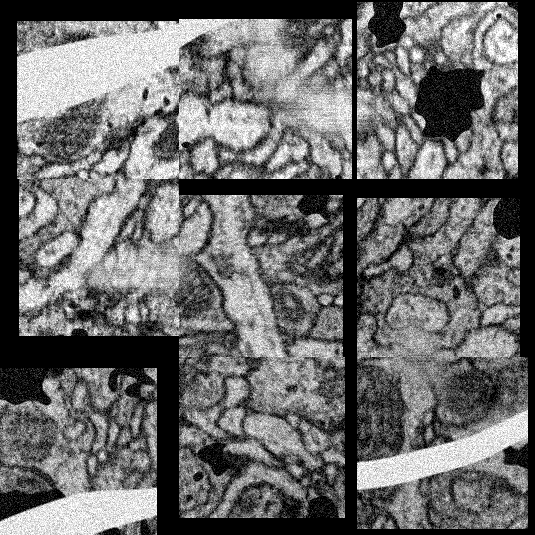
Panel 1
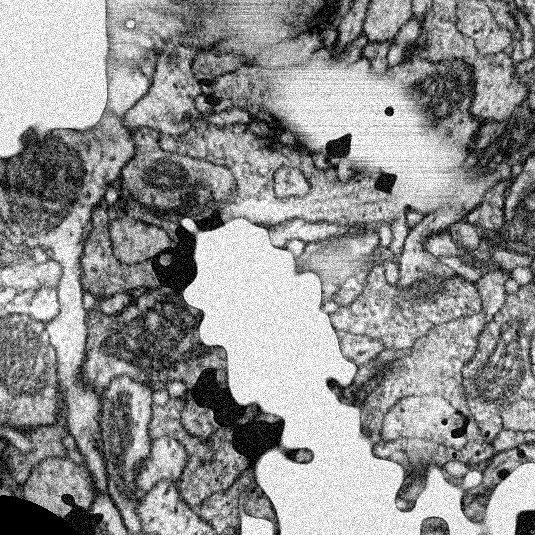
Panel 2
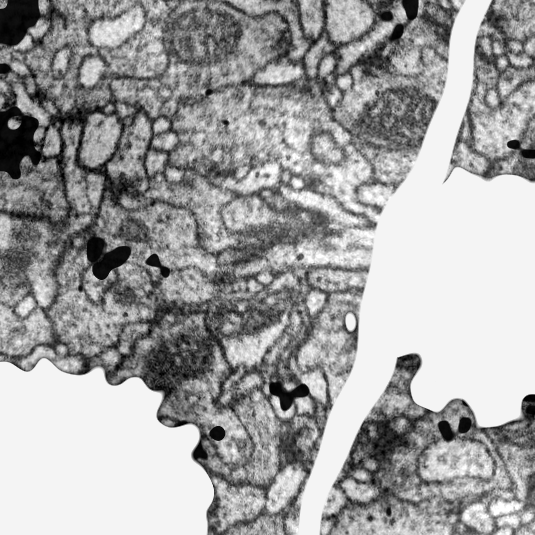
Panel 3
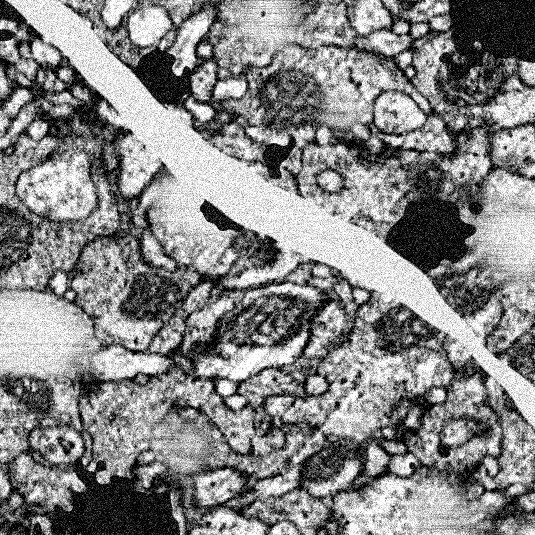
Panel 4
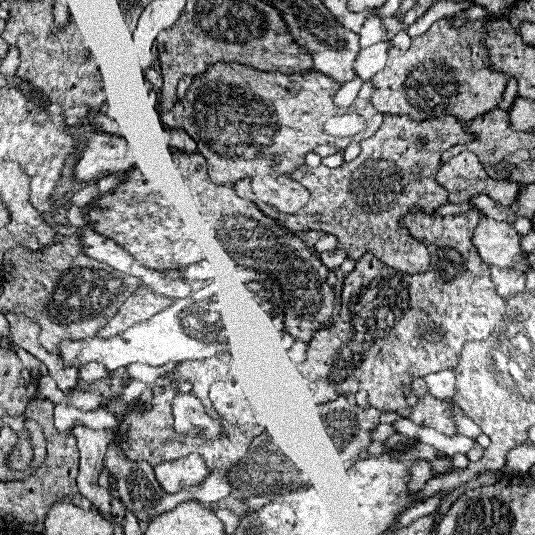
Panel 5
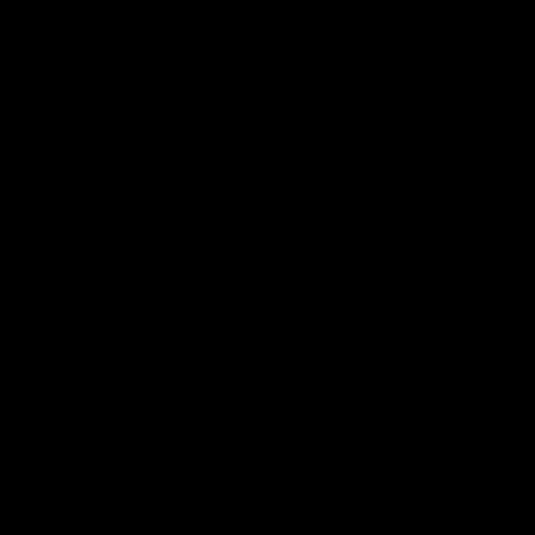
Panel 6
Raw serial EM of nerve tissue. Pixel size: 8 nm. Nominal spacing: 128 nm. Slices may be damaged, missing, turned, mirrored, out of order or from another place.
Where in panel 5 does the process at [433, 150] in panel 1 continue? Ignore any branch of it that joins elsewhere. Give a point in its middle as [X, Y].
[162, 13]

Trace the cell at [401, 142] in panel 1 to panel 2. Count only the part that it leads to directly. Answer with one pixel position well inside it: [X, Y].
[57, 175]

